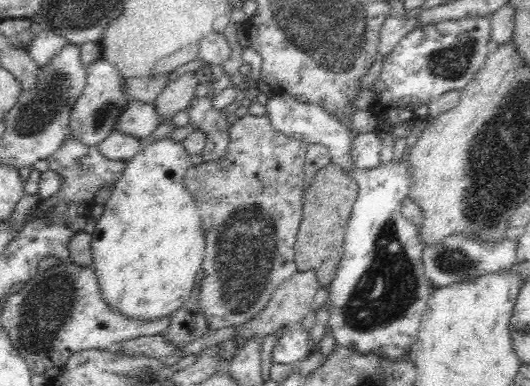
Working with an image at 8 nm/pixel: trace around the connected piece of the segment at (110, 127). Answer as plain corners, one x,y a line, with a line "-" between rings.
104,57
93,61
86,68
86,86
73,104
69,127
72,129
73,138
88,145
98,145
116,129
117,120
121,117
124,107
130,102
129,97
124,92
126,90
124,81
127,77
122,73
122,69
117,69
116,65

